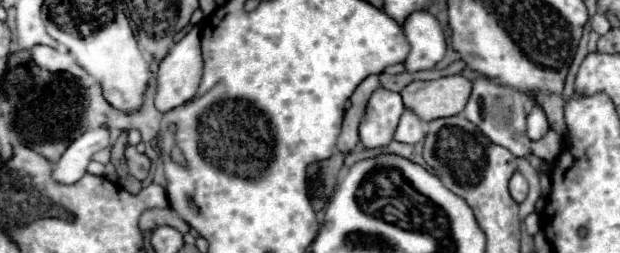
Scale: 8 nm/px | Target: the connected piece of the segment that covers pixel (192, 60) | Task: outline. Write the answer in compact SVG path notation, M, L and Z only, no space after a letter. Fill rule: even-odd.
M194 26L178 44L172 46L172 50L160 62L160 68L156 74L158 88L156 88L156 96L154 96L156 110L164 114L164 112L192 100L198 90L200 78L202 78L202 68L204 68L204 62L202 62L202 54L200 54L200 26Z

